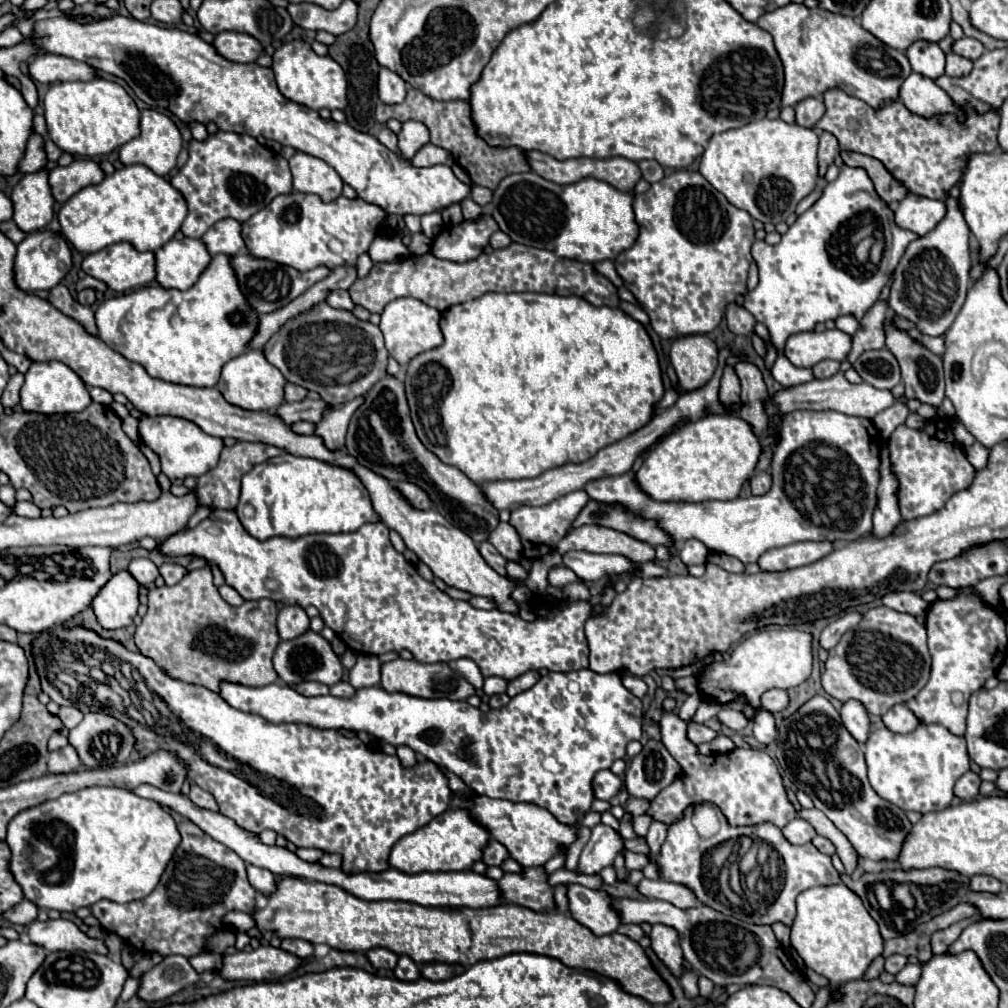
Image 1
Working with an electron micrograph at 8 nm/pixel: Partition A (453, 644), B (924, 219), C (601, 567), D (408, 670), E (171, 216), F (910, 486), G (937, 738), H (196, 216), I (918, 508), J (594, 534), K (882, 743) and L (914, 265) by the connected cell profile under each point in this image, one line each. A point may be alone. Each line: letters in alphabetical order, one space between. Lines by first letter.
A
B
C
D
E
F I
G K
H
J
L

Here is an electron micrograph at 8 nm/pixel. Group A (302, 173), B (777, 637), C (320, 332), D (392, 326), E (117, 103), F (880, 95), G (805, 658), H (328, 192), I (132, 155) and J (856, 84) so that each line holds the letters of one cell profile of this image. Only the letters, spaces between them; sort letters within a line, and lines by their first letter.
A H
B G
C
D
E
F J
I

